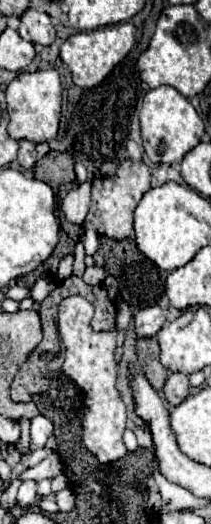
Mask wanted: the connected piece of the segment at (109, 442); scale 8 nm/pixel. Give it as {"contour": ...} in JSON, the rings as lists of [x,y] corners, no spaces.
{"contour":[[[81,295],[65,297],[59,305],[59,333],[63,343],[67,345],[65,363],[61,367],[61,375],[71,379],[77,391],[83,397],[85,417],[83,417],[83,443],[85,447],[103,463],[109,465],[125,457],[127,447],[123,443],[123,433],[127,429],[127,411],[115,387],[117,379],[117,363],[115,363],[115,347],[117,347],[117,329],[113,331],[95,331],[91,327],[93,319],[93,303],[89,303]]]}

